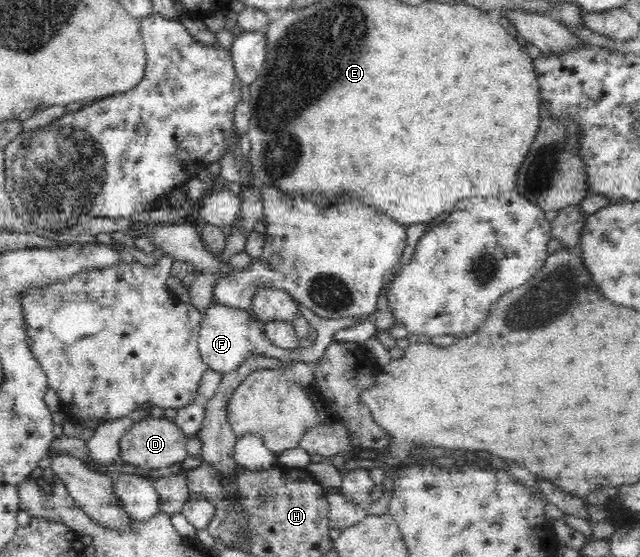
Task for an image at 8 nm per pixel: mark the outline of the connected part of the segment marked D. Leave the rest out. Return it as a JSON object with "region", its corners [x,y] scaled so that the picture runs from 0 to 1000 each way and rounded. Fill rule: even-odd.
{"region":[[[225,743],[211,752],[206,770],[198,774],[186,792],[186,819],[194,833],[213,835],[238,847],[253,847],[269,833],[291,824],[294,786],[295,783],[288,781],[270,756]]]}

